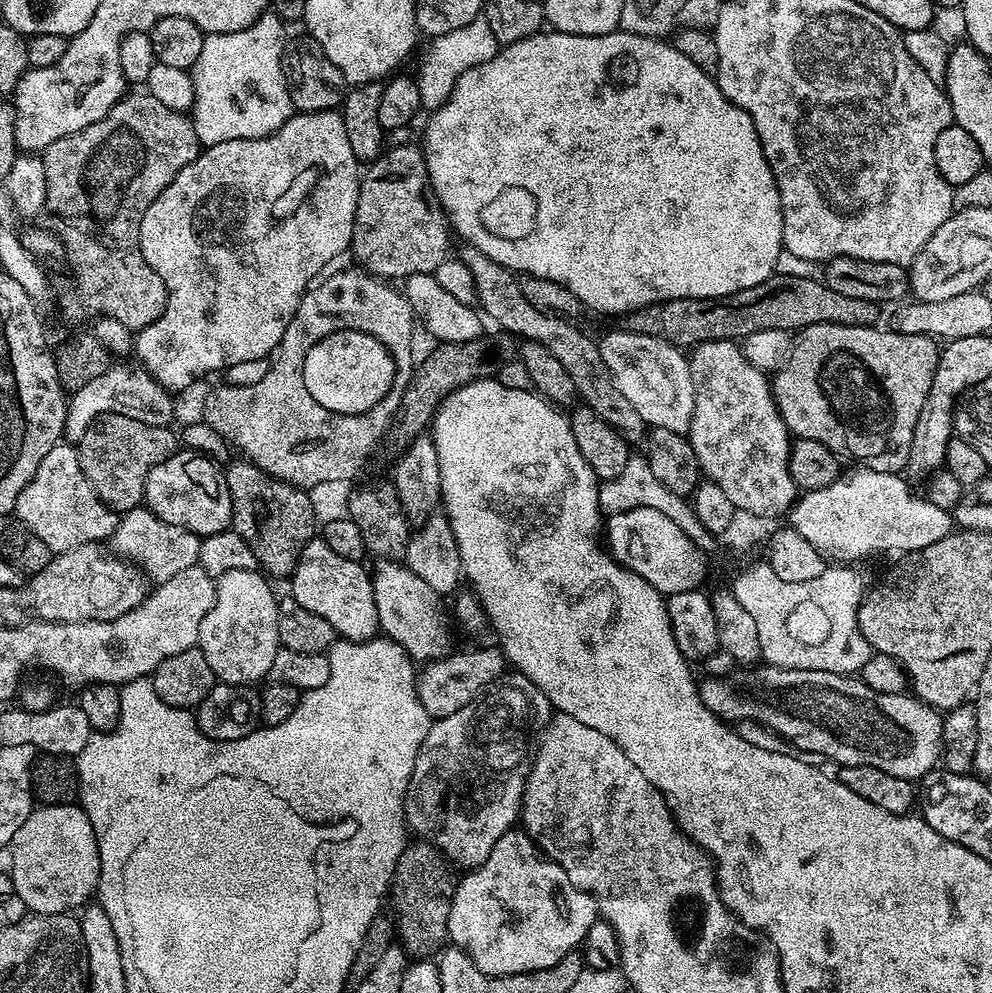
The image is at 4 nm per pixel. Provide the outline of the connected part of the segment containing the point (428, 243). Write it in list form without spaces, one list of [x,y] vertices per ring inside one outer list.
[[[400,144],[376,157],[363,169],[360,193],[356,199],[356,213],[351,216],[352,234],[350,256],[369,275],[387,282],[400,282],[409,276],[427,276],[439,273],[439,267],[448,259],[448,247],[454,241],[454,233],[448,216],[438,202],[428,177],[428,167],[423,147]]]

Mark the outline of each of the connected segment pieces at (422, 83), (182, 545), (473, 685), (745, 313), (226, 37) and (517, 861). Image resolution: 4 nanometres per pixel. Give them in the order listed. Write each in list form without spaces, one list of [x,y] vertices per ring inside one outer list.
[[[481,18],[461,26],[458,30],[450,30],[450,34],[442,34],[431,41],[428,53],[420,64],[420,76],[415,77],[418,86],[418,98],[420,107],[424,110],[435,110],[443,107],[457,91],[460,79],[467,77],[470,70],[476,69],[480,64],[490,62],[498,51],[498,45],[494,38],[494,30],[490,30],[488,20]]]
[[[146,506],[123,513],[117,519],[116,529],[110,537],[111,551],[117,557],[135,564],[149,581],[156,584],[174,578],[174,574],[182,574],[182,570],[197,567],[200,541],[201,537],[182,530],[182,526],[170,526],[162,522],[162,518],[155,516]]]
[[[499,647],[476,648],[473,652],[456,652],[428,663],[419,669],[416,678],[416,693],[426,706],[426,714],[441,720],[462,710],[470,701],[484,691],[489,684],[499,680],[506,668],[504,653]]]
[[[773,274],[766,282],[758,282],[758,286],[750,286],[746,290],[738,290],[734,294],[726,294],[718,298],[674,298],[666,302],[651,304],[639,308],[637,312],[629,312],[623,317],[622,328],[634,334],[649,335],[650,338],[662,339],[681,350],[691,350],[697,344],[711,340],[734,340],[748,337],[756,331],[784,330],[795,333],[797,330],[815,324],[841,324],[842,326],[872,326],[877,323],[877,305],[862,298],[846,298],[846,294],[838,294],[838,290],[830,290],[830,286],[819,279],[790,278]]]
[[[269,10],[246,30],[205,35],[202,54],[190,69],[194,82],[190,119],[201,145],[269,136],[294,115],[284,73],[284,28],[285,21]]]
[[[513,830],[494,842],[494,850],[490,850],[486,862],[459,877],[450,906],[448,940],[461,948],[486,977],[522,974],[526,970],[546,970],[546,966],[554,966],[558,958],[577,951],[583,945],[586,930],[590,930],[597,919],[594,898],[578,890],[578,886],[566,878],[566,870],[548,859],[527,831]]]

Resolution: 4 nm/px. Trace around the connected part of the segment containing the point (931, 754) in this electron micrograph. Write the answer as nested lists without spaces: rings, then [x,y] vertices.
[[[744,666],[739,670],[735,670],[729,673],[727,676],[708,676],[707,678],[701,679],[698,684],[698,691],[700,693],[700,697],[702,698],[702,702],[706,705],[710,711],[712,711],[715,716],[719,716],[721,720],[725,722],[736,722],[732,720],[753,720],[756,724],[761,724],[764,728],[769,728],[772,732],[777,732],[778,735],[781,736],[784,740],[789,740],[790,743],[793,744],[795,751],[800,754],[808,754],[804,752],[817,752],[820,756],[825,756],[828,760],[833,760],[836,763],[836,766],[874,766],[874,770],[886,770],[886,774],[894,774],[894,778],[906,778],[907,780],[911,780],[913,782],[919,782],[924,779],[924,776],[927,772],[933,771],[941,763],[941,749],[944,747],[943,742],[943,722],[944,716],[941,715],[937,709],[932,708],[928,704],[924,704],[921,700],[917,700],[915,696],[911,694],[905,694],[904,692],[899,692],[898,694],[882,694],[881,692],[875,692],[874,690],[870,690],[870,686],[866,686],[864,681],[857,678],[855,675],[849,674],[847,676],[843,676],[842,674],[834,674],[833,672],[827,672],[826,670],[794,670],[793,668],[774,668],[771,666]]]

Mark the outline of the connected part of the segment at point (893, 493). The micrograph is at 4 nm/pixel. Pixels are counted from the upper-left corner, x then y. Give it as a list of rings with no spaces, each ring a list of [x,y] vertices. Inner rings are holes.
[[[857,469],[841,473],[830,486],[804,492],[789,509],[789,525],[804,536],[822,555],[829,559],[832,557],[836,559],[833,561],[842,564],[852,564],[856,562],[854,560],[870,556],[874,552],[896,552],[895,554],[918,552],[952,534],[953,513],[942,510],[921,495],[910,494],[905,477],[899,473]]]

